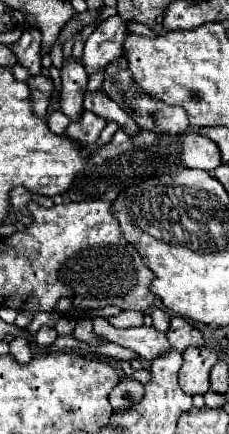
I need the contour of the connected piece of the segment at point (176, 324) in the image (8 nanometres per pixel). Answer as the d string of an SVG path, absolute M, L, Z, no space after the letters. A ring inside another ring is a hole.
M173 317L171 319L171 327L167 331L167 339L171 343L171 347L179 353L183 353L187 347L203 347L203 335L183 317Z

